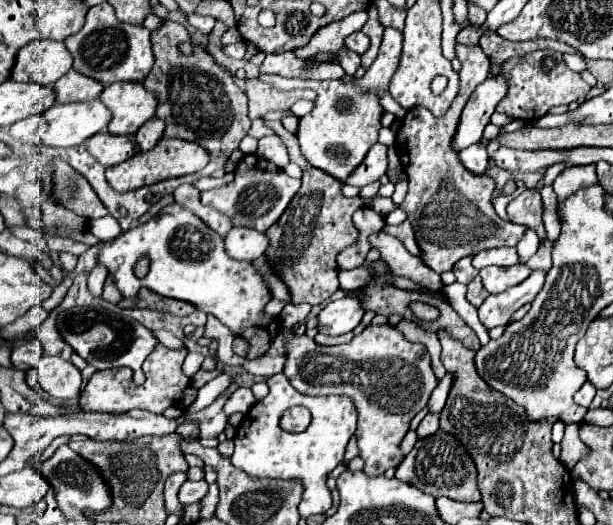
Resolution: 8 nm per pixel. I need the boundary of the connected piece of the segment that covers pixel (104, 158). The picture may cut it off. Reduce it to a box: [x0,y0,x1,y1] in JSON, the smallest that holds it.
[83,132,139,168]

